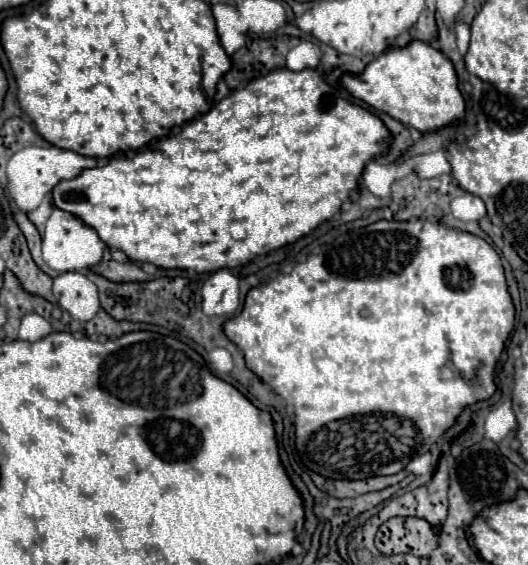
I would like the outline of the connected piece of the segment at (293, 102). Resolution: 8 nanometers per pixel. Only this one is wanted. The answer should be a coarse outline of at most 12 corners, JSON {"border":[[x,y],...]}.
{"border":[[275,70],[53,188],[111,250],[217,272],[297,242],[389,152]]}

